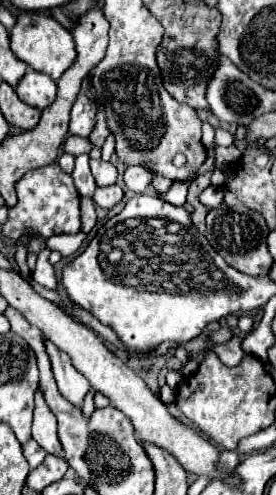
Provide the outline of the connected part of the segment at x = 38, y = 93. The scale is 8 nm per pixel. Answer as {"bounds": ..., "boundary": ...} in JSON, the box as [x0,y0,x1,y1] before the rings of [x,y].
{"bounds":[17,70,57,110],"boundary":[[[27,70],[27,74],[21,78],[17,86],[17,94],[25,104],[43,110],[49,104],[53,104],[55,94],[57,94],[57,84],[41,72]]]}

